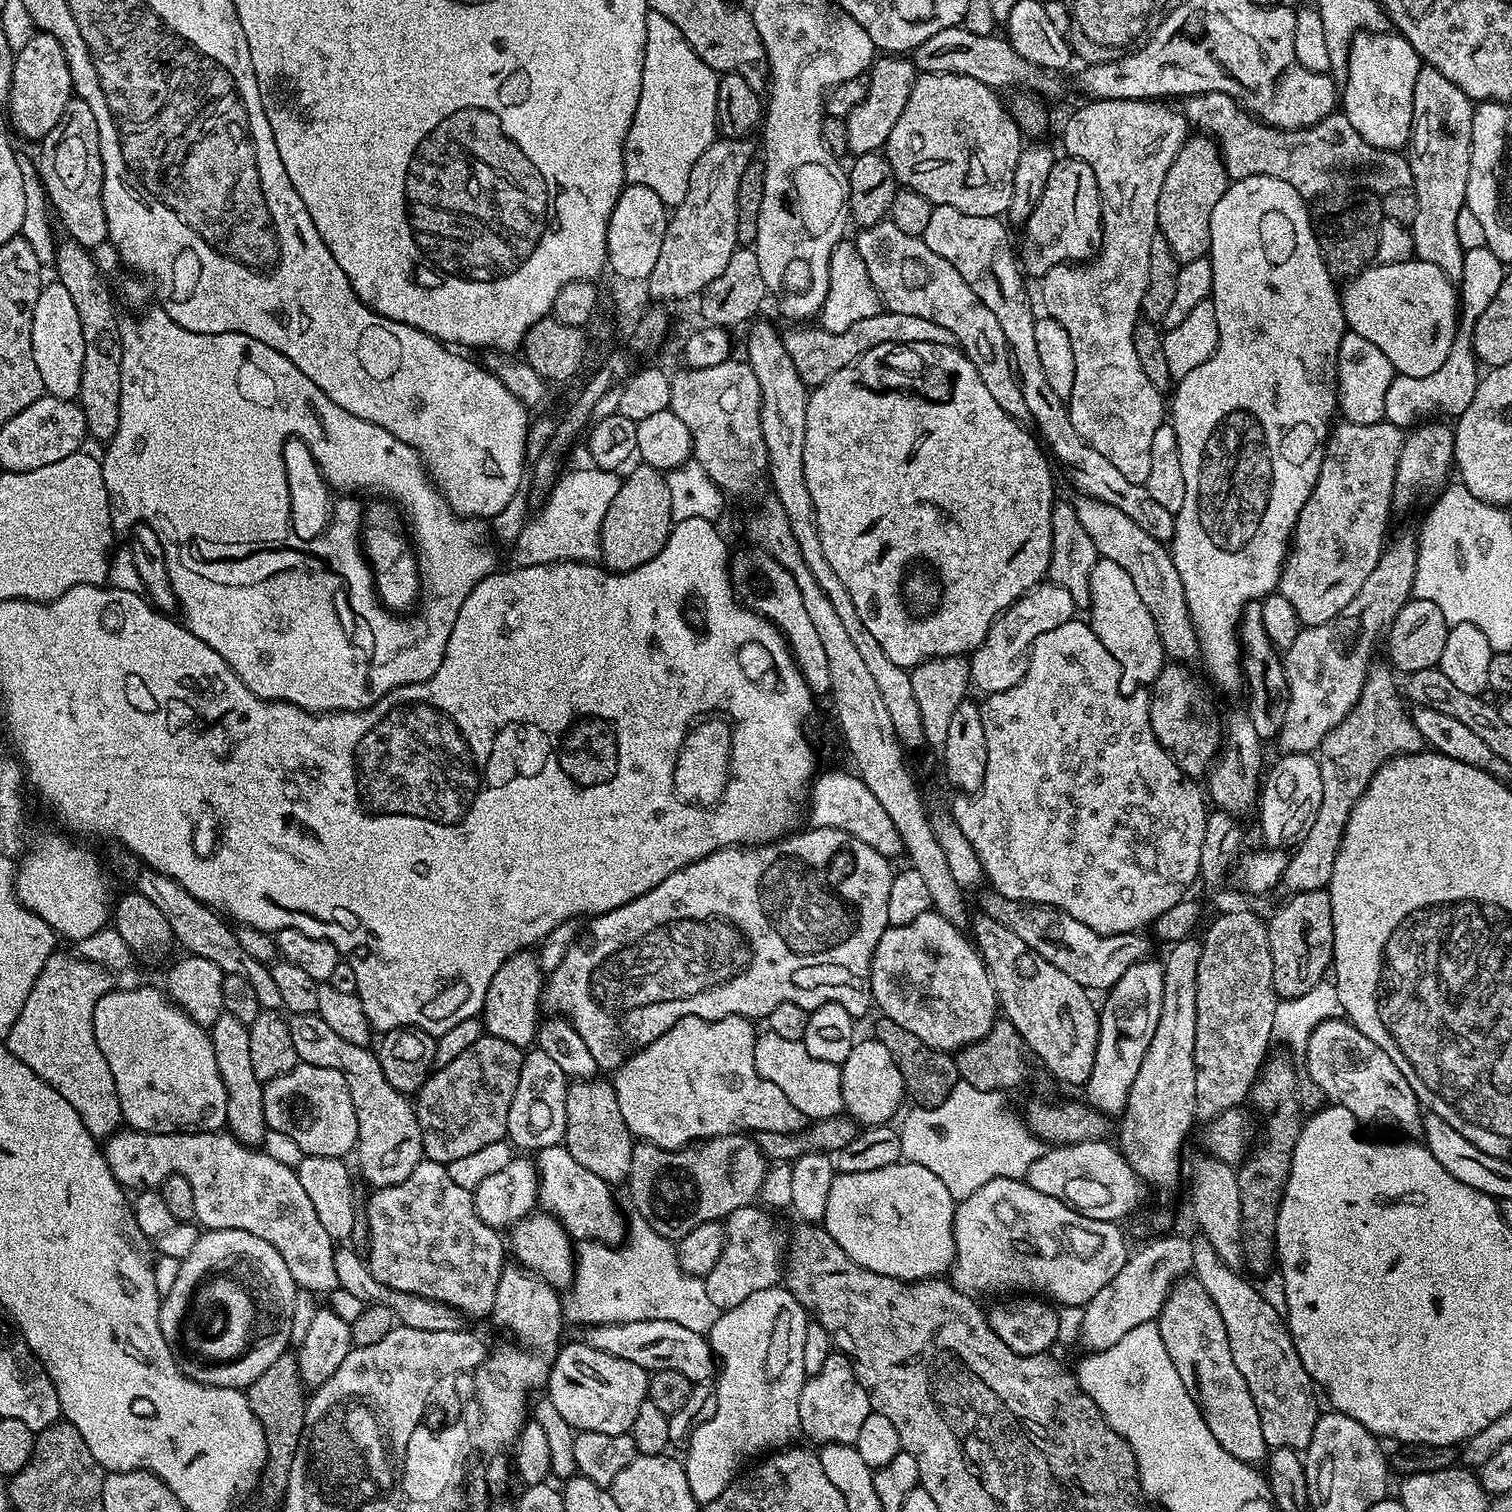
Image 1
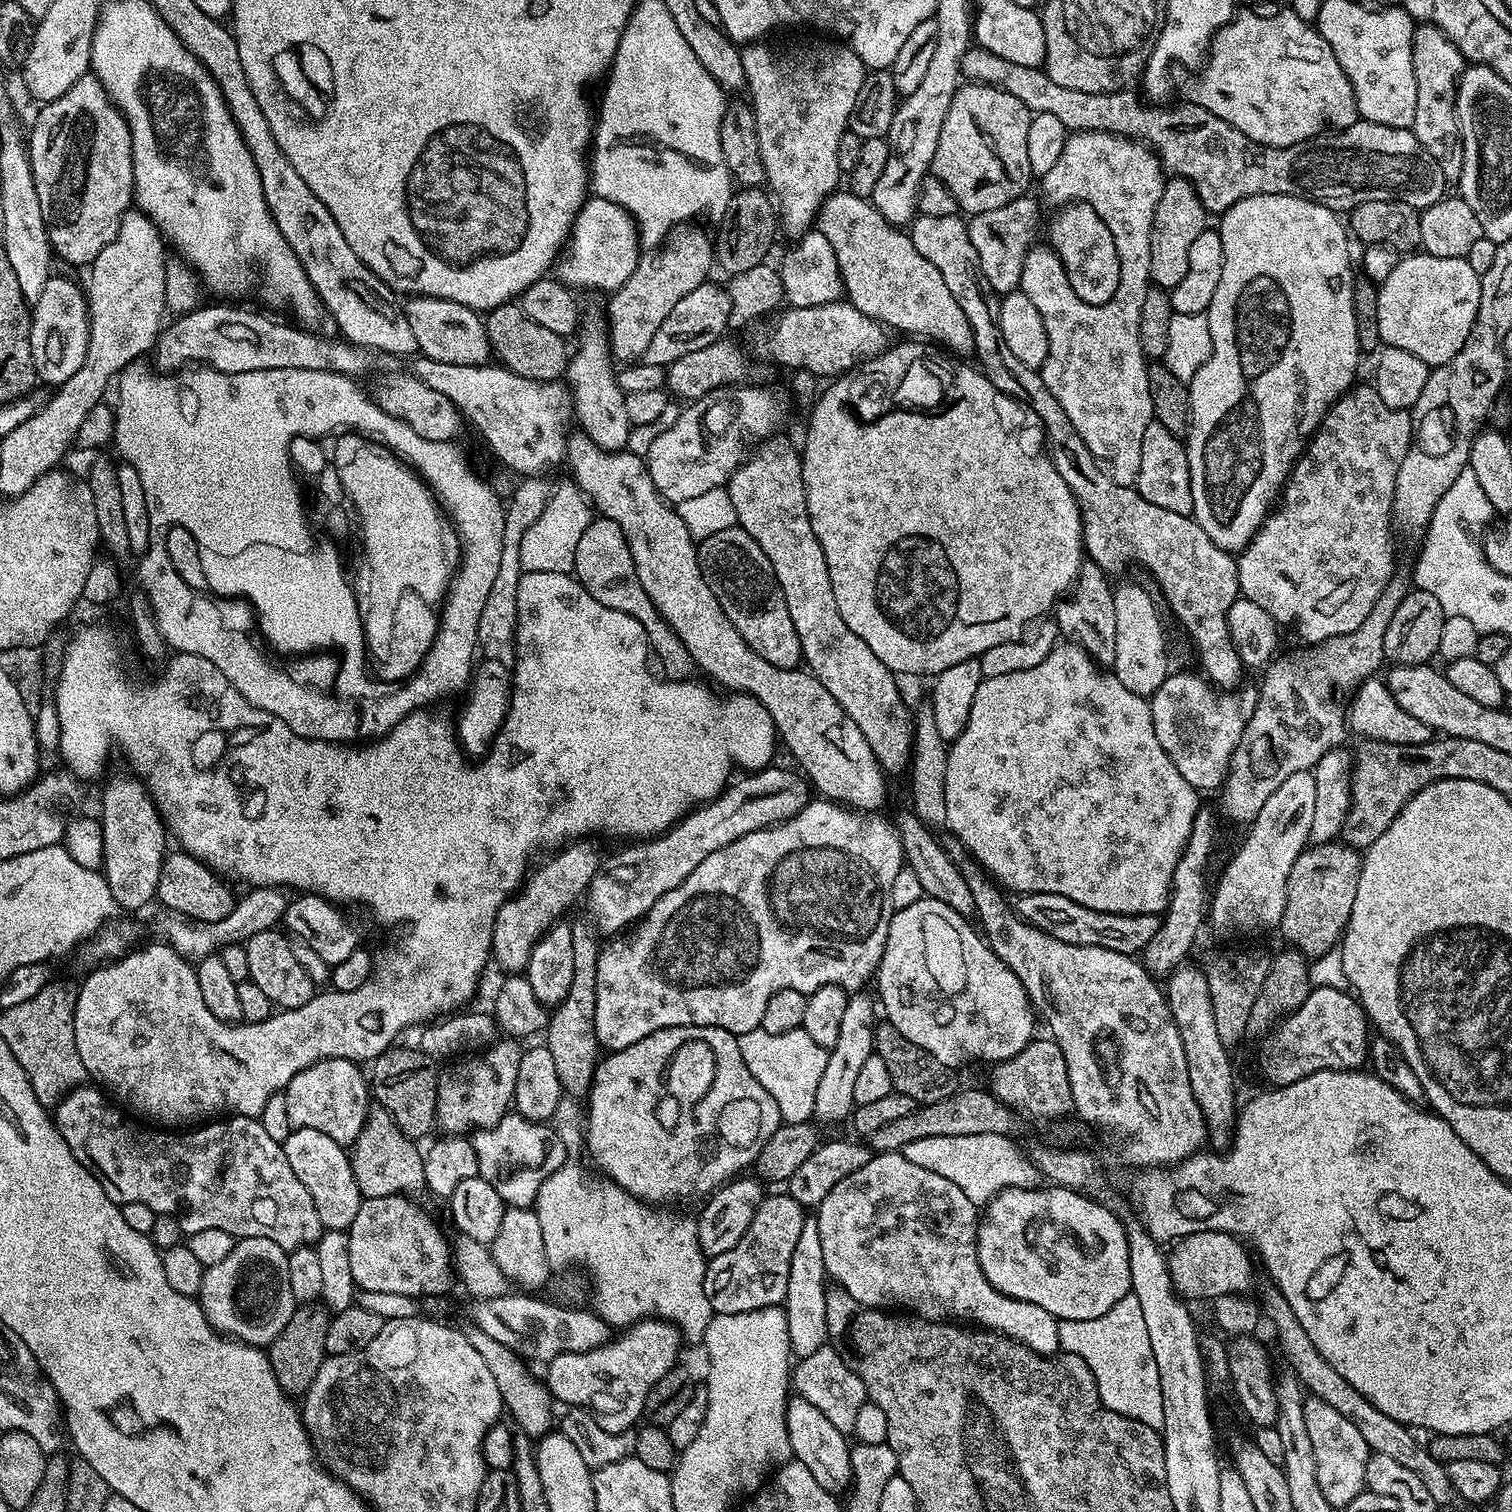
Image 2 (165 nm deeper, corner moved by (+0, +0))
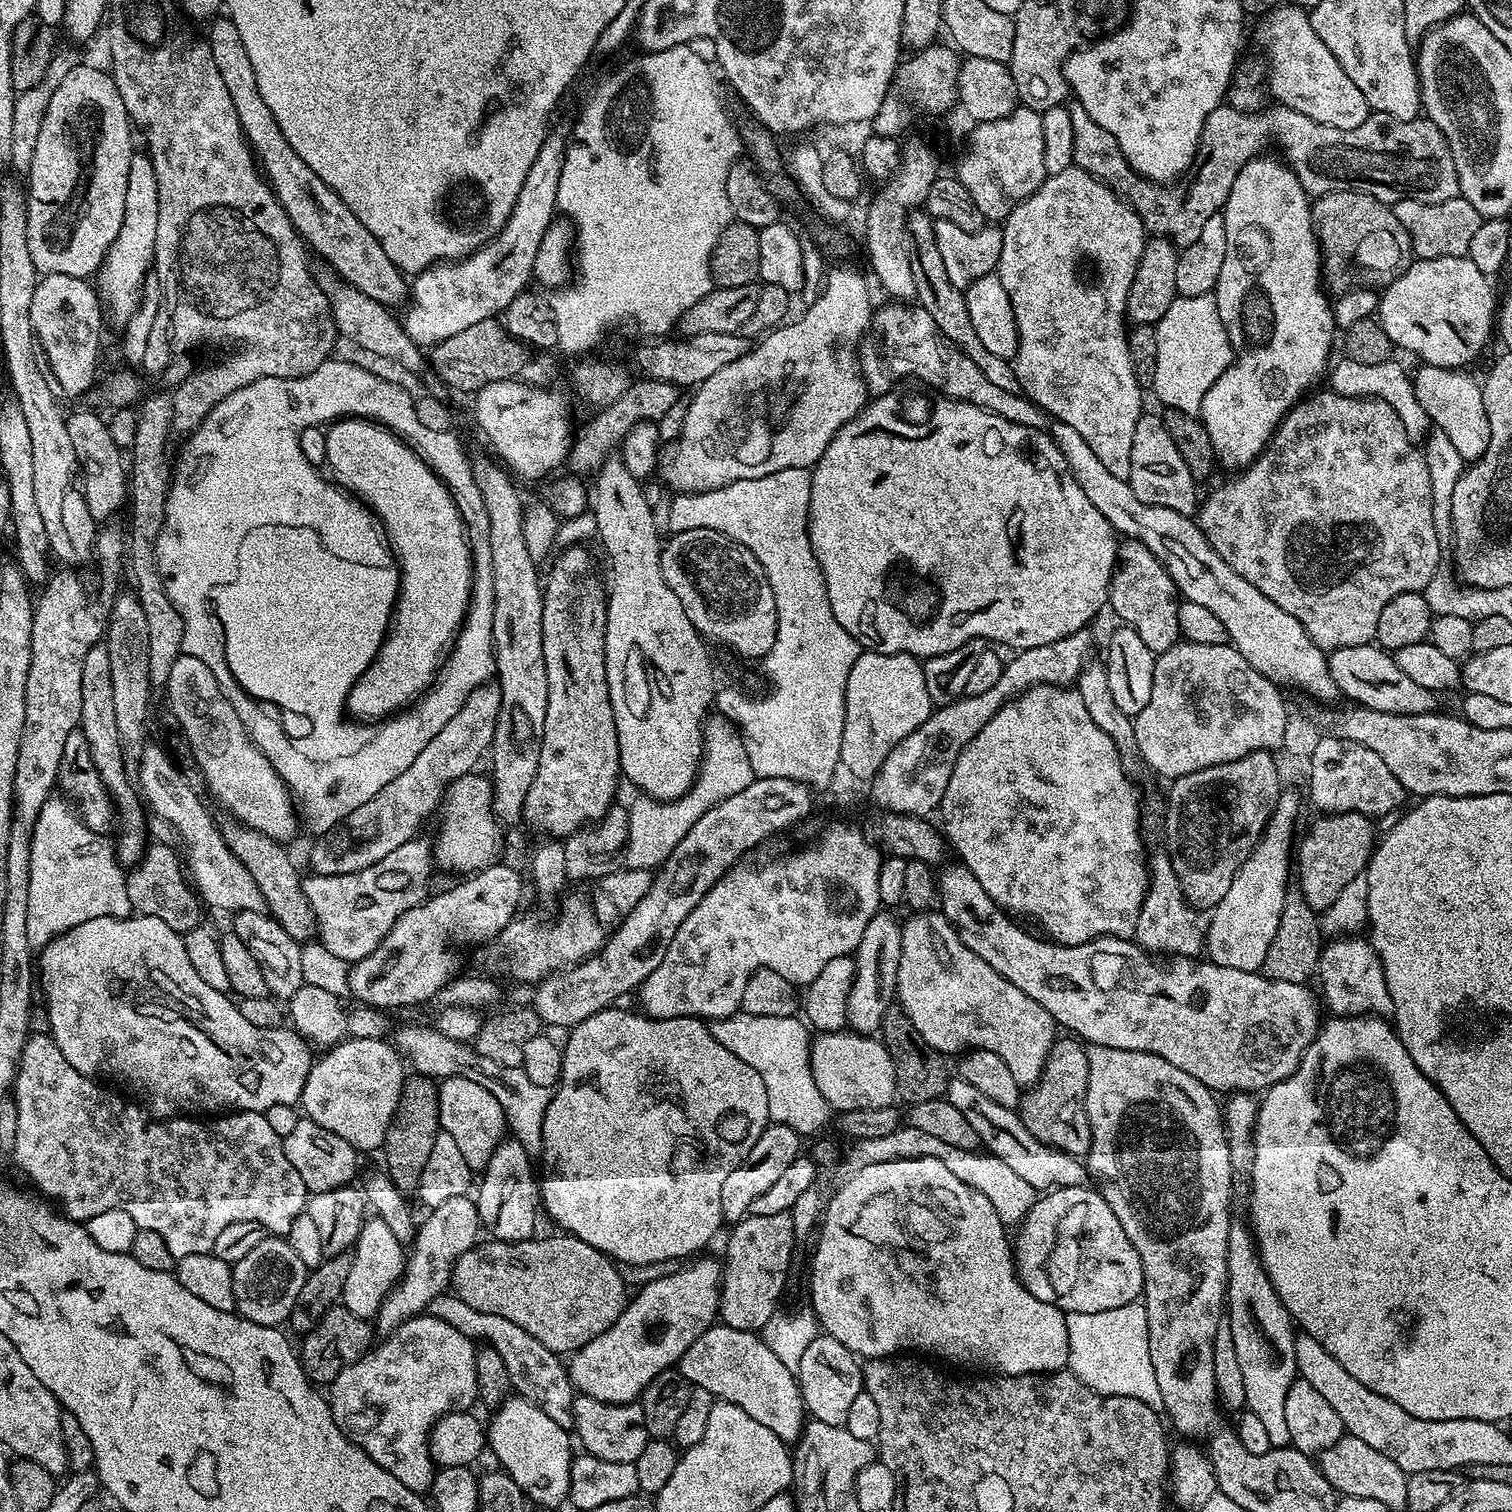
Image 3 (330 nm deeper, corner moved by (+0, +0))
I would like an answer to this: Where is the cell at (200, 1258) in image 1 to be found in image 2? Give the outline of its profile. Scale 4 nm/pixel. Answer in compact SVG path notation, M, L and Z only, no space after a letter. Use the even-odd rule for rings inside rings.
M255 1236L254 1238L237 1239L234 1250L230 1250L229 1256L222 1258L222 1262L218 1262L214 1266L204 1269L204 1277L202 1278L202 1286L200 1287L200 1295L198 1297L200 1309L206 1314L206 1318L212 1323L213 1328L217 1332L232 1337L233 1340L240 1340L243 1344L254 1344L257 1346L268 1346L274 1338L278 1338L278 1334L282 1334L282 1326L286 1326L286 1322L290 1322L290 1314L295 1310L297 1302L294 1294L290 1294L290 1266L288 1265L288 1252L282 1246L278 1246L278 1242L270 1242L270 1238L262 1238ZM248 1256L258 1256L258 1258L268 1258L272 1264L268 1270L268 1278L274 1278L272 1282L280 1284L280 1292L282 1294L272 1294L272 1296L282 1296L280 1300L280 1310L274 1318L274 1324L268 1324L268 1328L256 1328L250 1326L248 1322L244 1322L240 1316L234 1314L234 1306L232 1306L232 1286L236 1280L236 1268L248 1258Z

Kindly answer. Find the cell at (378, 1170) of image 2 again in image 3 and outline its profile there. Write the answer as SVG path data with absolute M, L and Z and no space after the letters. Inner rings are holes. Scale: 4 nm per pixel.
M556 1235L560 1236L548 1236L545 1240L533 1238L513 1241L492 1238L487 1241L489 1244L477 1243L475 1248L466 1250L466 1254L458 1257L452 1265L450 1284L455 1295L460 1296L466 1306L474 1306L474 1310L482 1310L482 1314L498 1314L509 1322L515 1322L517 1326L522 1326L522 1330L526 1330L526 1334L538 1338L546 1350L571 1354L618 1322L629 1302L630 1291L624 1285L619 1272L621 1269L612 1257L582 1242L577 1236Z

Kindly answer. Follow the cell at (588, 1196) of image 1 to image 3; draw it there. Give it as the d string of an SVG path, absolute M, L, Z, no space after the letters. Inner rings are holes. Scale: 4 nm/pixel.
M450 1076L439 1081L437 1104L439 1127L450 1134L450 1138L454 1138L460 1153L466 1157L466 1166L470 1166L473 1173L483 1173L493 1150L506 1136L506 1117L498 1099L486 1091L485 1087L478 1086L463 1076Z

